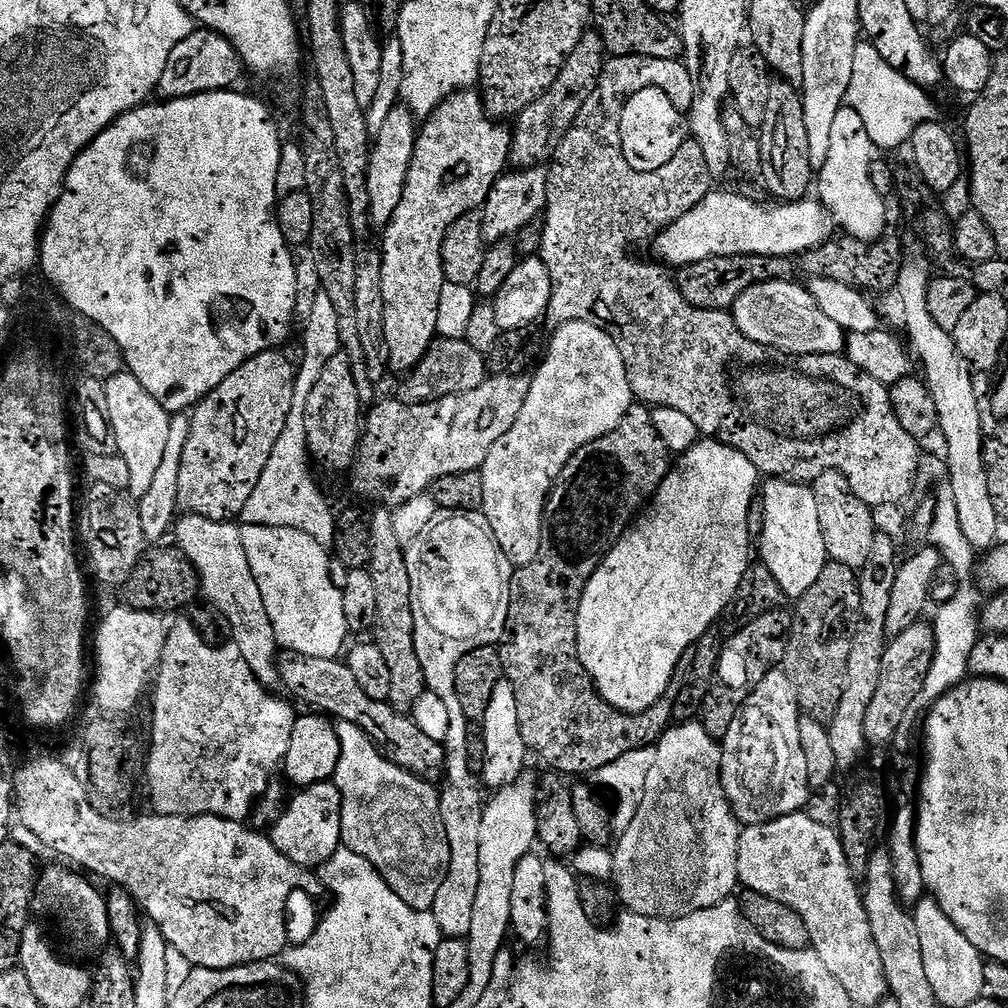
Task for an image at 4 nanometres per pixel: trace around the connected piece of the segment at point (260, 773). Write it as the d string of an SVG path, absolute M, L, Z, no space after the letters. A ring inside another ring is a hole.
M180 620L176 625L173 623L169 627L160 666L154 676L154 692L155 688L156 698L152 702L152 753L149 751L146 756L146 784L148 780L148 796L152 799L151 811L157 816L221 816L227 820L247 821L247 816L254 812L258 801L269 787L268 775L283 765L286 750L290 750L290 734L294 734L297 709L292 709L287 704L287 699L284 701L272 696L276 694L258 682L236 644L225 642L221 648L215 648L200 637L199 630L188 620Z

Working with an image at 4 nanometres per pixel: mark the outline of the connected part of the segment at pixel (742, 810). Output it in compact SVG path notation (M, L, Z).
M783 670L766 674L730 722L720 753L720 777L732 812L741 825L765 824L807 809L810 789L799 722L802 713L794 686Z

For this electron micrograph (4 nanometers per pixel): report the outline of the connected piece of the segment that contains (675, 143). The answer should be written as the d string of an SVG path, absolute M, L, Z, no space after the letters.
M646 87L636 91L619 116L619 138L623 157L635 173L653 173L666 166L689 139L687 115L664 90Z

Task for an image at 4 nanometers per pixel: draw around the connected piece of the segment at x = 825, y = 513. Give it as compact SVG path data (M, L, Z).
M824 472L811 485L814 502L818 502L818 526L822 526L822 538L826 542L829 561L833 564L850 566L857 570L866 566L870 558L870 550L874 550L874 538L878 525L873 509L869 508L854 490L850 490L850 482L840 472Z

